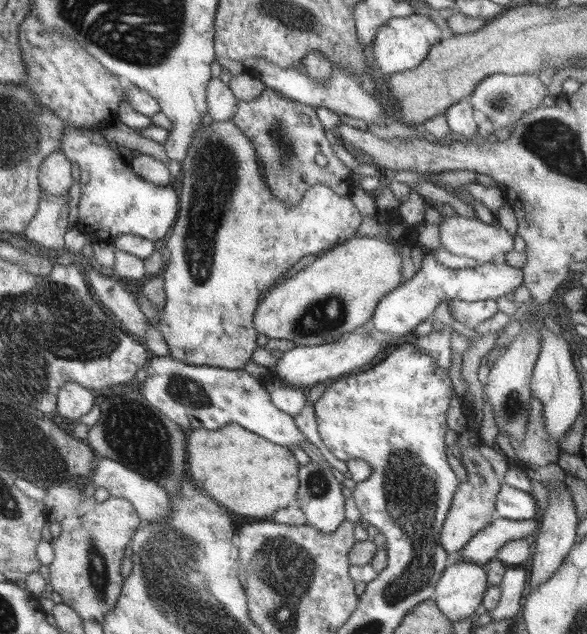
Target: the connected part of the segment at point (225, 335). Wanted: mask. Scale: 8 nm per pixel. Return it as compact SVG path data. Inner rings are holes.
M231 120L214 121L209 125L202 124L194 133L186 158L180 162L180 166L182 167L182 179L178 201L179 215L177 215L171 232L167 235L165 246L169 248L171 259L161 273L166 298L162 309L162 319L156 328L164 335L165 341L169 346L169 356L172 358L188 364L215 366L223 369L244 369L247 361L252 360L251 356L257 347L258 331L255 329L253 316L264 293L268 291L271 284L280 279L305 255L320 255L337 244L342 244L345 240L351 239L361 224L362 216L350 197L341 197L330 187L321 184L312 185L303 194L301 201L293 207L289 207L286 203L276 199L269 186L265 183L264 174L258 164L251 140Z

